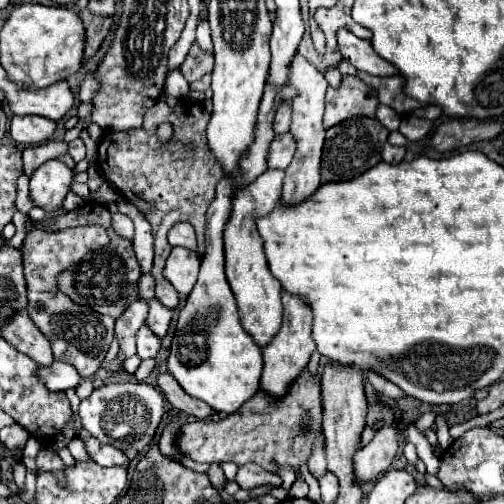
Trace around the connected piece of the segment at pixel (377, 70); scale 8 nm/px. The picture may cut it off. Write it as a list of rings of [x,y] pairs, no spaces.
[[[339,30],[337,34],[339,50],[357,70],[373,74],[373,76],[395,76],[399,74],[397,68],[393,68],[387,60],[383,60],[371,46],[369,40],[361,40],[349,30]]]

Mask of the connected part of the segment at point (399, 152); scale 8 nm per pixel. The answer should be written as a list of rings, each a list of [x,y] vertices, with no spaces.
[[[385,144],[385,146],[383,146],[383,150],[381,150],[381,156],[383,156],[383,162],[389,162],[389,164],[399,164],[399,162],[405,158],[405,148]]]

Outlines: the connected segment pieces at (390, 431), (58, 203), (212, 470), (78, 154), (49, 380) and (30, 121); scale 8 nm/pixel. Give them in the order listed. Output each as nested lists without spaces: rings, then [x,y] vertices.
[[[381,426],[375,438],[353,456],[357,480],[359,482],[377,480],[379,474],[389,470],[391,462],[395,460],[397,448],[399,448],[397,430],[393,426]]]
[[[47,160],[45,164],[41,164],[33,172],[29,182],[29,198],[33,206],[43,208],[49,214],[61,210],[71,180],[73,172],[67,164],[59,160]]]
[[[211,464],[209,470],[207,470],[207,476],[209,476],[211,484],[213,484],[219,492],[223,492],[223,480],[225,480],[225,476],[223,476],[221,466],[219,466],[219,464]]]
[[[75,138],[73,142],[69,142],[69,156],[71,156],[75,162],[79,162],[79,160],[85,158],[85,144],[83,144],[81,138]]]
[[[55,360],[53,366],[39,368],[39,376],[53,392],[65,392],[69,388],[77,388],[77,384],[81,382],[81,376],[77,374],[77,370],[59,360]]]
[[[13,116],[11,120],[11,138],[19,144],[41,144],[49,140],[57,124],[41,116]]]

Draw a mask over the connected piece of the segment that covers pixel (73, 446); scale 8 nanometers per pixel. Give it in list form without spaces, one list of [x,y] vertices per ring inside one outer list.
[[[73,438],[67,448],[69,448],[69,452],[71,452],[71,456],[75,460],[79,460],[79,462],[89,462],[91,460],[89,454],[87,454],[87,450],[85,450],[85,444],[81,442],[81,438]]]

